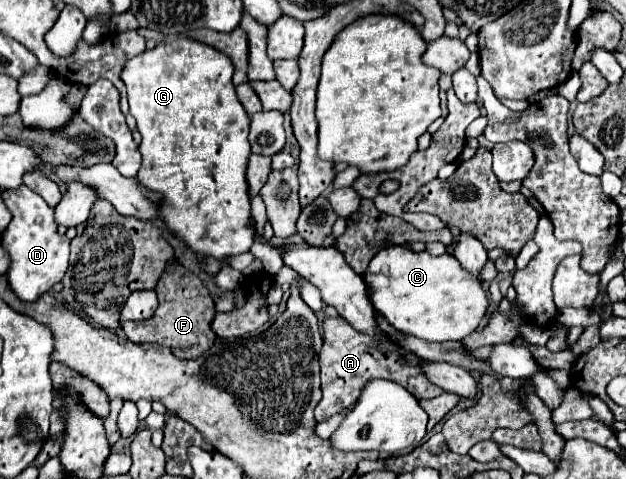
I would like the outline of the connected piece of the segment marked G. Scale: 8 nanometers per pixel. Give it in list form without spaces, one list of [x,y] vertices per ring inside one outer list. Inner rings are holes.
[[[185,35],[159,41],[153,49],[129,59],[121,71],[131,115],[143,137],[139,145],[143,165],[137,179],[143,187],[163,193],[159,209],[167,227],[179,233],[193,253],[215,259],[245,253],[255,239],[255,229],[247,227],[251,219],[251,201],[245,183],[245,169],[251,153],[247,141],[251,119],[235,95],[235,85],[231,81],[233,71],[235,67],[225,53],[197,39],[187,39]]]

